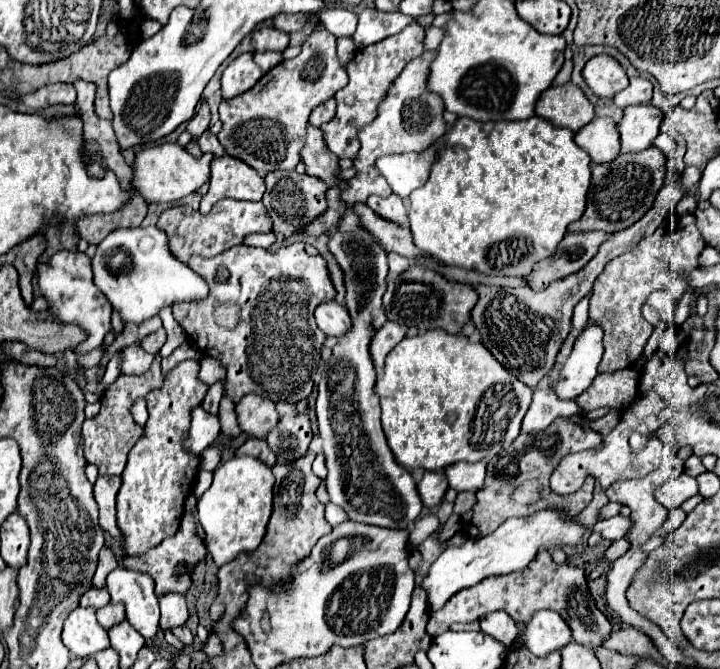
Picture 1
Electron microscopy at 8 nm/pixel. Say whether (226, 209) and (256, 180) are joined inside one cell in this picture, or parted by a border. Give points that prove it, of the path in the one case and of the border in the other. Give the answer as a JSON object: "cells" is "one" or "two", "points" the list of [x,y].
{"cells":"two","points":[[198,210],[201,214],[208,214],[218,201],[231,198],[247,202],[262,201]]}

